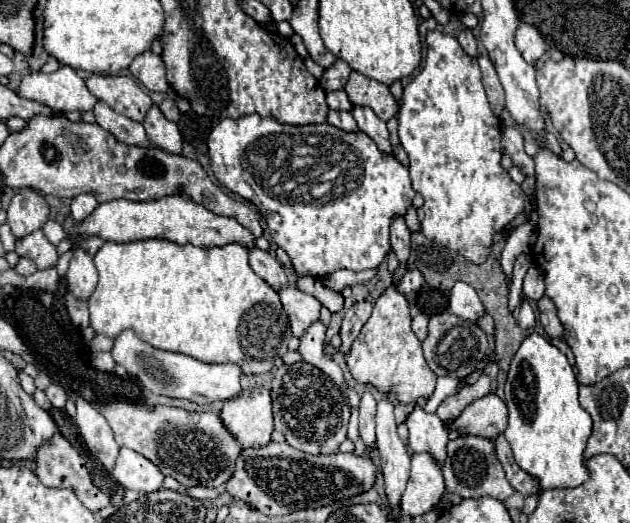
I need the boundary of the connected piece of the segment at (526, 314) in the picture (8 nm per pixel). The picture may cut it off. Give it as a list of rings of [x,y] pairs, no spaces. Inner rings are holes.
[[[524,299],[520,303],[520,313],[518,313],[518,325],[522,329],[532,329],[534,327],[534,311],[530,307],[530,303]]]

